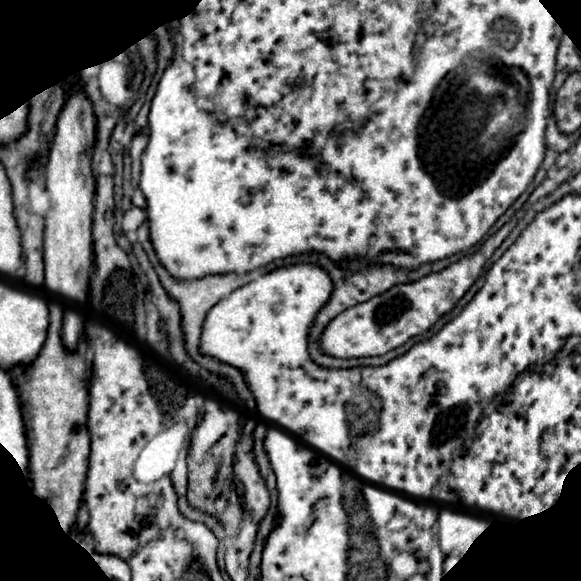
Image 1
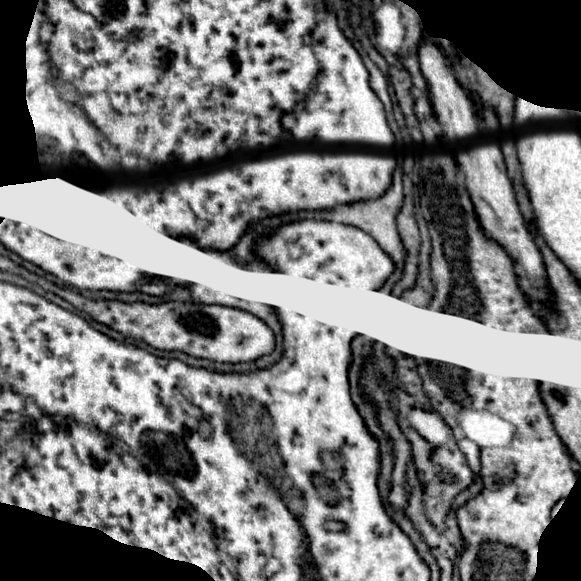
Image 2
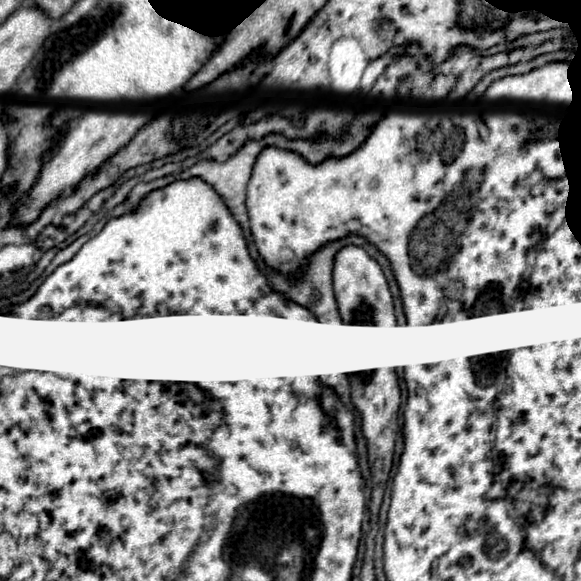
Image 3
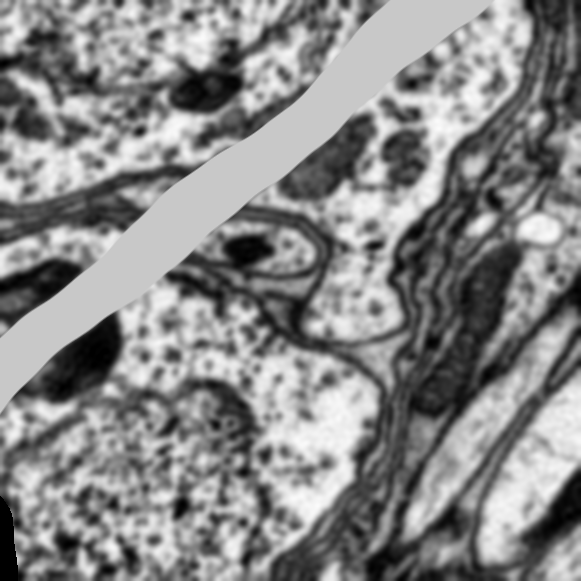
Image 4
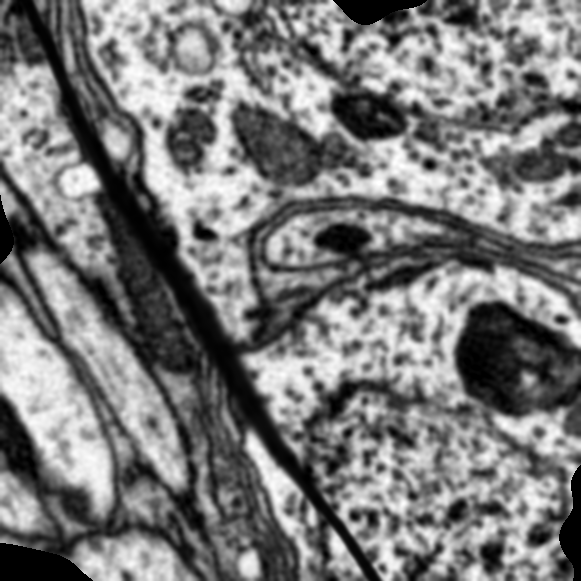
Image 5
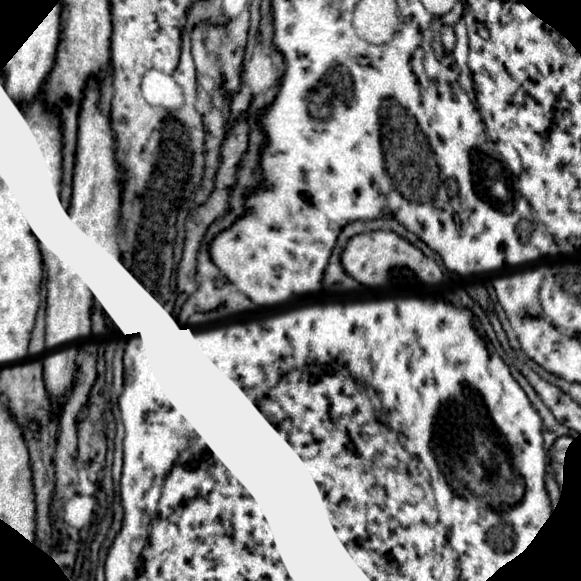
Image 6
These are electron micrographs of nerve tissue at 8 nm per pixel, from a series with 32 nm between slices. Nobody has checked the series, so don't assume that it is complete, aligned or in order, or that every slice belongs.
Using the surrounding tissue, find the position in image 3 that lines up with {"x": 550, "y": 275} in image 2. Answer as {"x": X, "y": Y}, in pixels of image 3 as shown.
{"x": 211, "y": 80}

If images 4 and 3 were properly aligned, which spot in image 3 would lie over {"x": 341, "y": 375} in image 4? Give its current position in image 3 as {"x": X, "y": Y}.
{"x": 214, "y": 215}

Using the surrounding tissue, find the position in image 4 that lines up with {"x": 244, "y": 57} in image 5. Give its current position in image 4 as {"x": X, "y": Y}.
{"x": 328, "y": 36}

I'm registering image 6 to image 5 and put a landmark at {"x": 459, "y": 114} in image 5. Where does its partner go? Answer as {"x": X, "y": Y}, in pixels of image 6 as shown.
{"x": 559, "y": 231}

